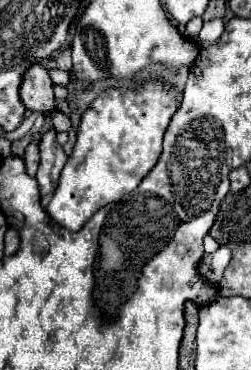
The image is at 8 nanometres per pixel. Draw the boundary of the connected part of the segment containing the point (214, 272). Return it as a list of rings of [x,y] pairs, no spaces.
[[[219,246],[213,254],[205,254],[199,262],[199,272],[201,276],[214,285],[219,285],[225,268],[229,266],[231,252],[227,246]]]

